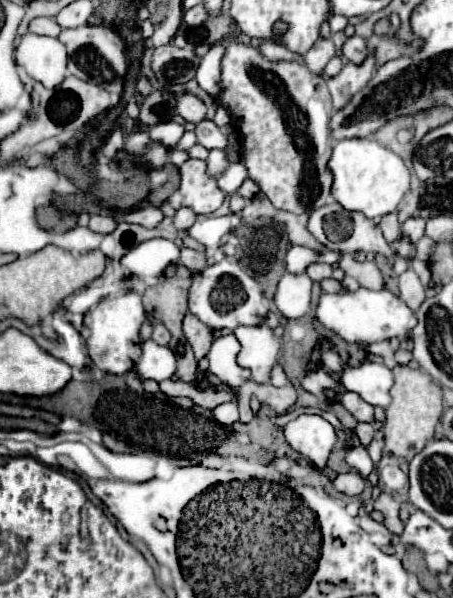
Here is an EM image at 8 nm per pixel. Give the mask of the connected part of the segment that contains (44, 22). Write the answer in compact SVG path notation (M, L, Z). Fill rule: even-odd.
M40 16L40 18L34 18L34 20L30 22L30 30L32 30L34 34L42 34L42 36L58 36L62 28L56 24L54 18L44 18L44 16Z

